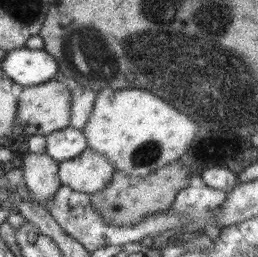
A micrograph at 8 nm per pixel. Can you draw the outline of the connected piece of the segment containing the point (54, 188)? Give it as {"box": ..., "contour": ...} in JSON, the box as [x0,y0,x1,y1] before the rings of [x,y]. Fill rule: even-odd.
{"box":[22,152,61,204],"contour":[[[27,152],[23,156],[22,174],[31,200],[42,204],[61,188],[58,164],[48,153]]]}

